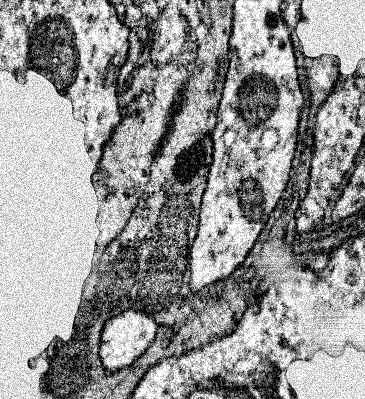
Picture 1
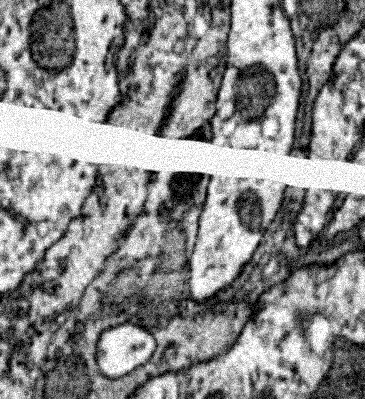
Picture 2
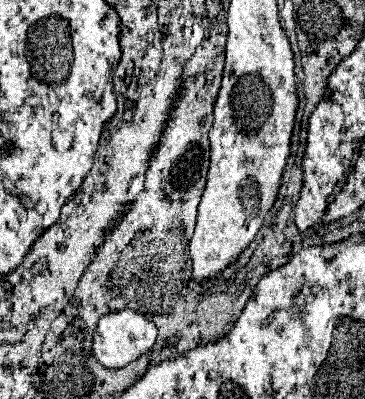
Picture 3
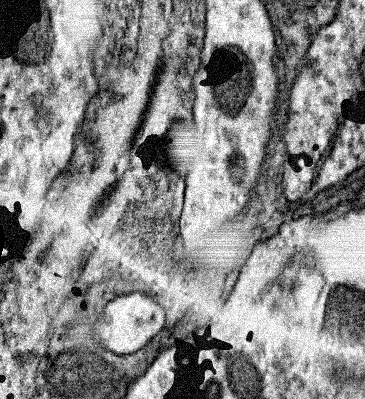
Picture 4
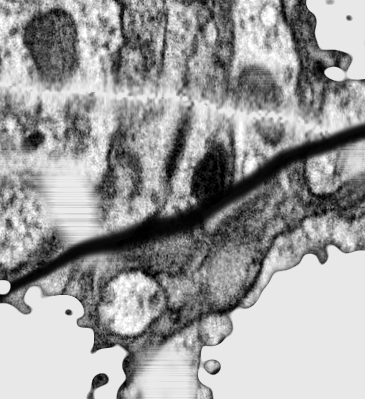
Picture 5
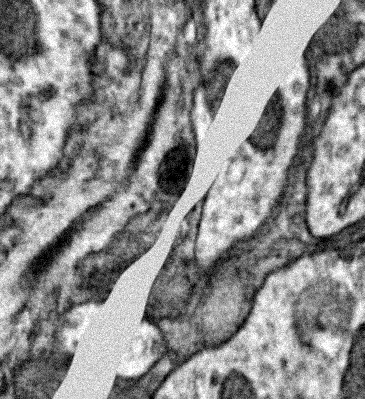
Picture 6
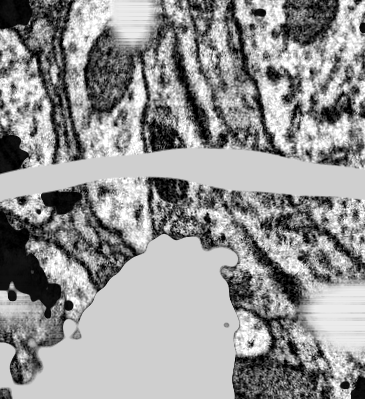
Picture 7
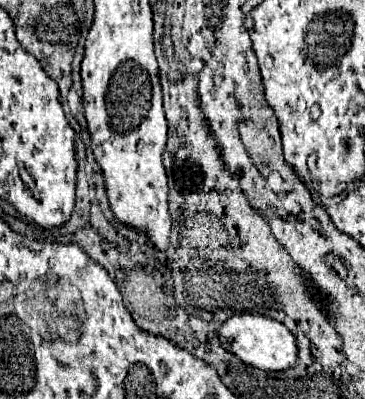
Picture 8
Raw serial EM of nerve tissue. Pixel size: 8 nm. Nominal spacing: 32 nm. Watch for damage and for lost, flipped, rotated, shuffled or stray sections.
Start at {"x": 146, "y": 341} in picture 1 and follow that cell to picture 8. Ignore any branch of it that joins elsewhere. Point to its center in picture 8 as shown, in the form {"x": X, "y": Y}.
{"x": 257, "y": 341}

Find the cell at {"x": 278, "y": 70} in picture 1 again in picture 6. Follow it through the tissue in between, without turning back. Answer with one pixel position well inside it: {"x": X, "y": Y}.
{"x": 262, "y": 127}

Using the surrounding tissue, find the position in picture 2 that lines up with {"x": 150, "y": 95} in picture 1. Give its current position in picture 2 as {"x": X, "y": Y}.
{"x": 151, "y": 80}

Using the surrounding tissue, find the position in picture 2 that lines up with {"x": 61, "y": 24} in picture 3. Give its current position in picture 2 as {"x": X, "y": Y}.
{"x": 62, "y": 9}

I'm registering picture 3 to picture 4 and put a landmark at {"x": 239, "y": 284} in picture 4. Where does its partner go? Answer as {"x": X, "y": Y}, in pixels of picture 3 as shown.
{"x": 247, "y": 309}

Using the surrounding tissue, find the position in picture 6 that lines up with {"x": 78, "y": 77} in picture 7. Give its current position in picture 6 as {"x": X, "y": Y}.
{"x": 288, "y": 115}

